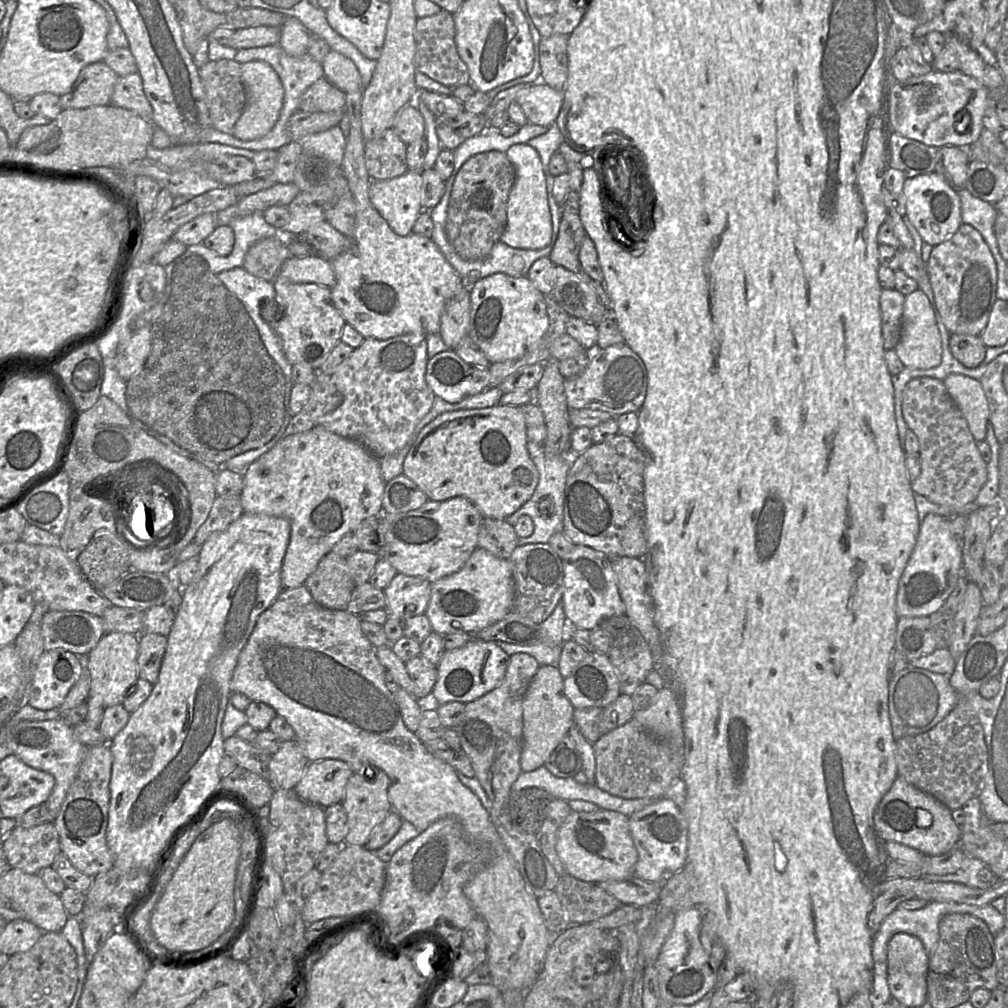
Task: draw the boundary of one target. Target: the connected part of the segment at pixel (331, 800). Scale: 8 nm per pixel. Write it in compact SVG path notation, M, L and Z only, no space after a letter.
M338 759L310 762L294 790L306 802L327 808L342 803L352 774L350 766Z

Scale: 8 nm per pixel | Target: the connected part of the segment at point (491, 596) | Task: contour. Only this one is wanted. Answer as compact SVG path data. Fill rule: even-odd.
M476 548L459 571L431 583L425 615L432 631L441 635L458 632L473 635L503 619L510 611L513 599L514 579L510 560Z

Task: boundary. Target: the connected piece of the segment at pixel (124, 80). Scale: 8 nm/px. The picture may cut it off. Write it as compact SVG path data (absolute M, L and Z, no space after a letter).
M138 73L118 78L110 104L131 110L145 121L153 120L153 109L145 96L143 82Z

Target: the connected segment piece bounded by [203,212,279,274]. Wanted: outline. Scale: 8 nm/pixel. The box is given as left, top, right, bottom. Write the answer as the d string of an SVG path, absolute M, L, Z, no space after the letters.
M262 212L237 217L229 223L229 226L234 232L234 246L230 257L220 259L221 257L213 256L213 259L203 259L216 274L242 267L246 252L256 241L278 237L279 234L279 230L264 219Z

